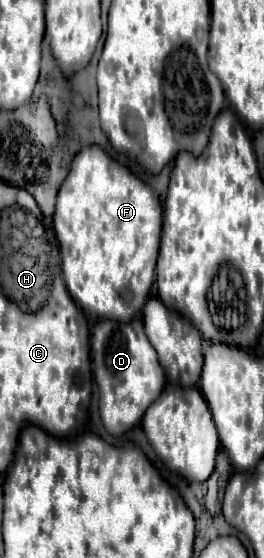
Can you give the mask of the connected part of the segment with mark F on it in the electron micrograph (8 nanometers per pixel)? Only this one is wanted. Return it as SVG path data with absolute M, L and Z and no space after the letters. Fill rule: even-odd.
M90 145L76 153L70 171L58 191L54 213L54 232L62 253L62 277L64 283L82 311L90 311L98 317L130 321L142 311L148 299L156 273L156 255L162 229L162 205L136 173L112 159L102 147ZM130 289L134 299L130 305L122 301L122 291Z

